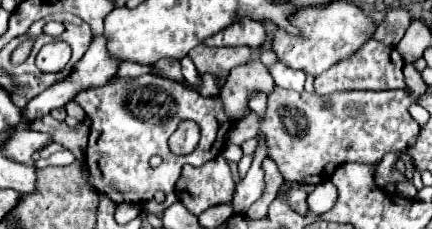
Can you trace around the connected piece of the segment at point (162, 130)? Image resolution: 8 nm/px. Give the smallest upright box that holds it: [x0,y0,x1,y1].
[74,75,236,203]

